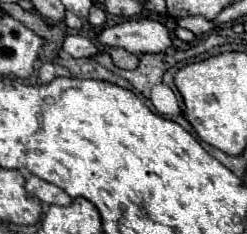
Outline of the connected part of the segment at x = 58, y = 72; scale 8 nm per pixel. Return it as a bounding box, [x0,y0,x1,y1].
[38,62,70,84]

